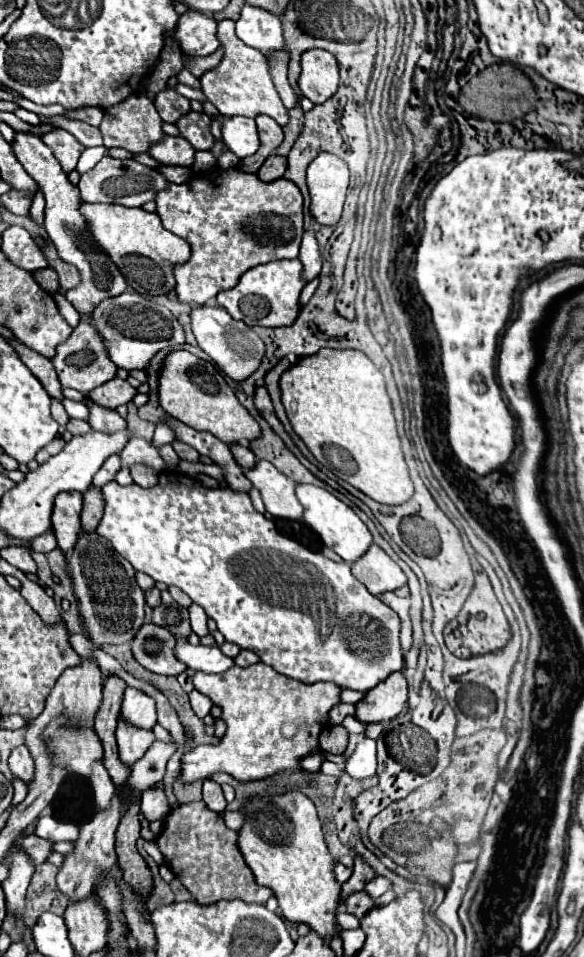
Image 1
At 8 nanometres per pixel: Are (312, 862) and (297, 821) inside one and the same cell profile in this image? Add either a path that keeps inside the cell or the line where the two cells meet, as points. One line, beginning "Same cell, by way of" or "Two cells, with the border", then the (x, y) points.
Same cell, by way of (302, 842)

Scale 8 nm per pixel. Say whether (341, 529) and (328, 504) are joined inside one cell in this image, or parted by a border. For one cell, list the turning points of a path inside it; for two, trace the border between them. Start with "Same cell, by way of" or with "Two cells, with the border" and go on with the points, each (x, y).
Same cell, by way of (330, 518)

